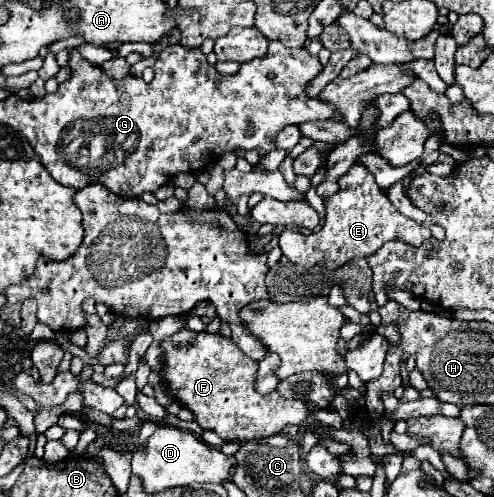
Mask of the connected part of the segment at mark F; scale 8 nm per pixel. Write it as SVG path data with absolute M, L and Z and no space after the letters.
M180 329L162 343L164 349L164 379L170 395L194 411L196 421L202 429L212 429L226 441L258 441L270 435L278 435L286 425L312 427L308 405L298 399L284 399L276 391L260 395L254 389L254 377L258 361L242 355L238 345L220 337L220 333L194 333Z

